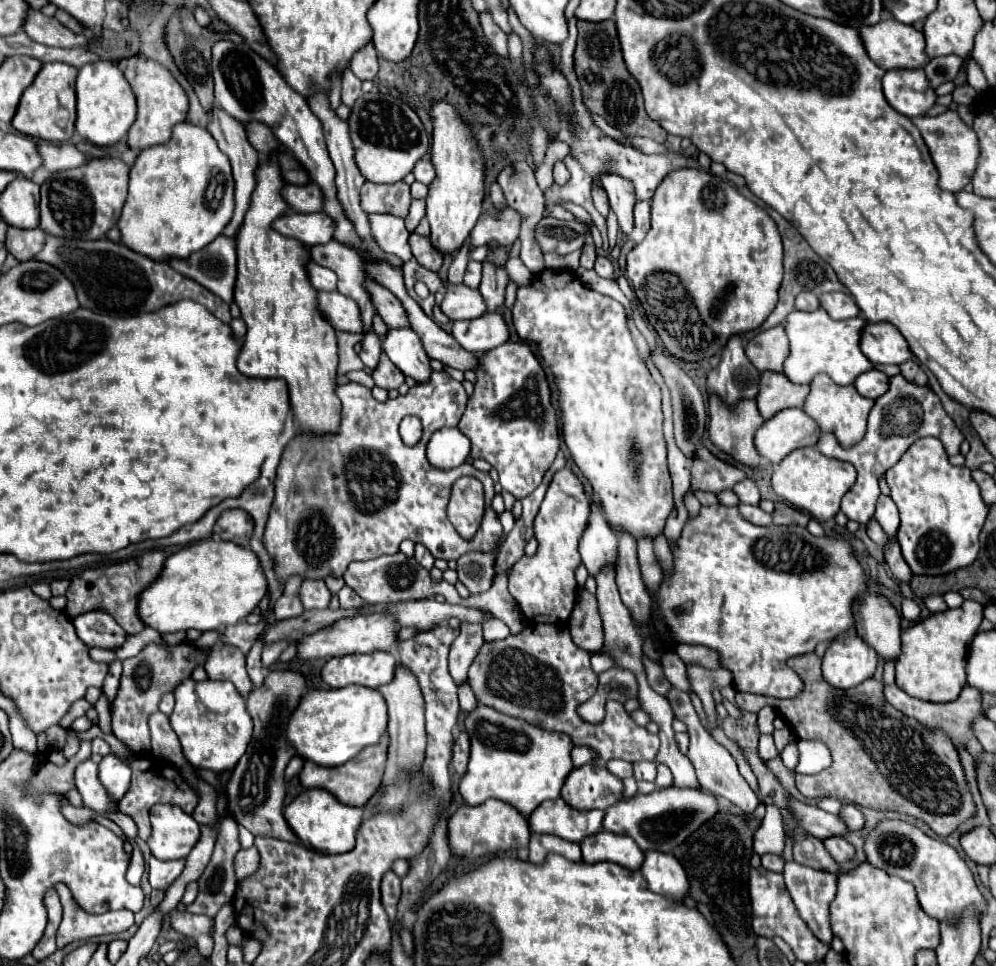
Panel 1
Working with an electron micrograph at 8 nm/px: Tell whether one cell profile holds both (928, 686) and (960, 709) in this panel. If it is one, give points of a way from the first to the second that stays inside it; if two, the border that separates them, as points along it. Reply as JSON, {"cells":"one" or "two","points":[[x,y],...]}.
{"cells":"two","points":[[895,684],[907,694],[910,694],[910,697],[934,703],[955,701],[955,698],[959,697],[962,689],[967,684]]}

